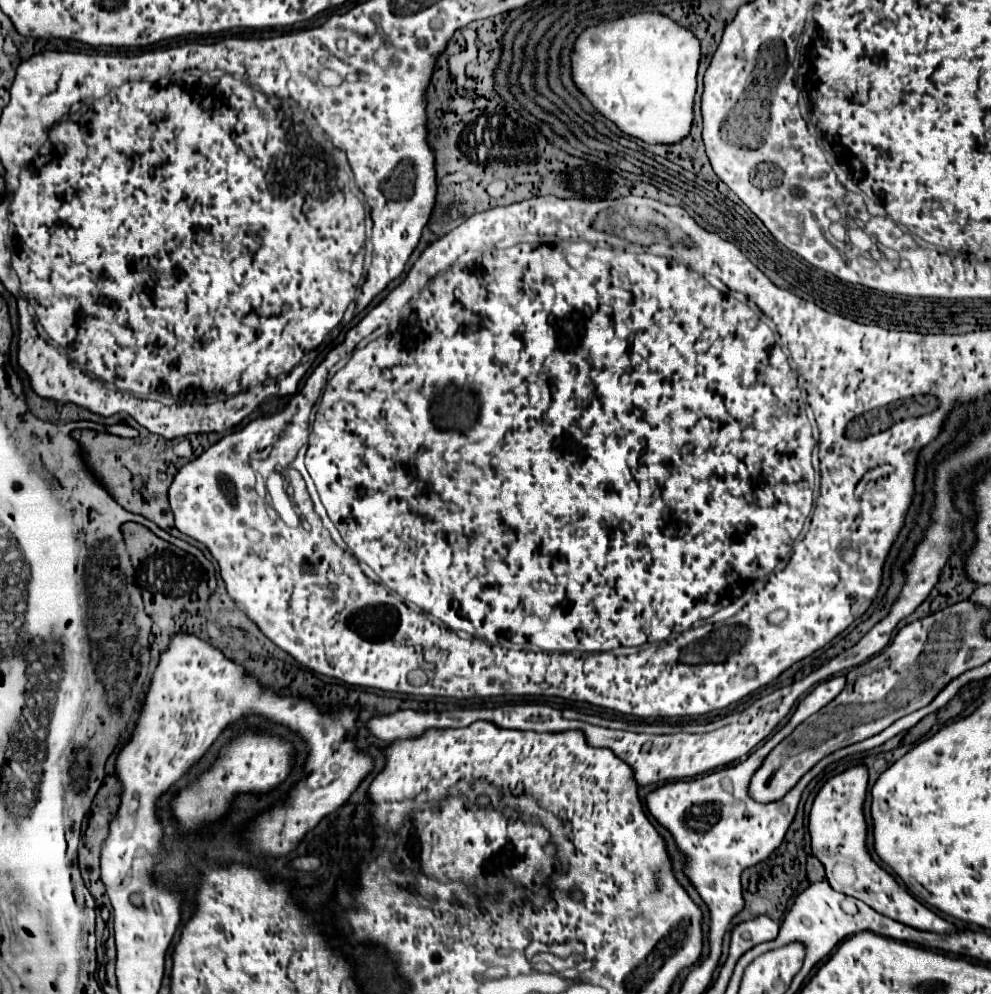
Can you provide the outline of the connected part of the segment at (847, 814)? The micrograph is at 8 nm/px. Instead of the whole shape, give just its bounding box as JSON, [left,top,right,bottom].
[810,767,956,933]

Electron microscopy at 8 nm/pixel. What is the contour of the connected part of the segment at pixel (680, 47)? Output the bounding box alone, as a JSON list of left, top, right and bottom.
[570,13,700,145]

